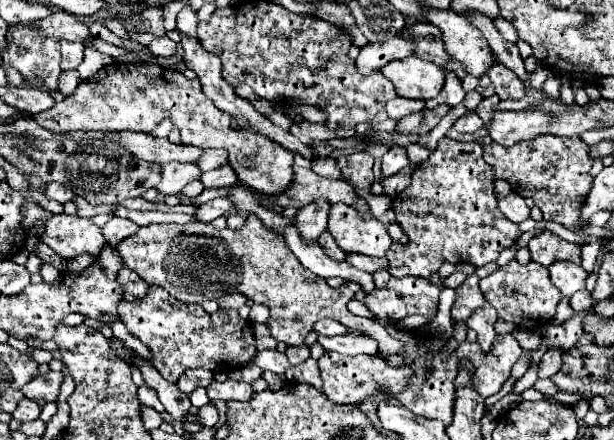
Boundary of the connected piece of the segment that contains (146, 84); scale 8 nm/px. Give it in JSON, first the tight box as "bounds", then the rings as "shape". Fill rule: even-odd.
{"bounds":[35,62,293,194],"shape":[[[137,62],[137,64],[111,64],[101,68],[97,74],[93,74],[89,80],[81,82],[77,90],[67,96],[63,102],[57,102],[51,110],[41,112],[35,116],[35,122],[43,126],[45,130],[51,130],[55,134],[67,132],[67,130],[101,130],[101,132],[121,132],[121,130],[135,130],[135,132],[150,133],[161,120],[169,118],[175,128],[179,128],[181,142],[191,144],[197,148],[225,148],[229,152],[229,164],[237,172],[237,178],[261,194],[279,194],[285,188],[289,188],[293,180],[293,154],[285,150],[283,146],[277,146],[277,142],[265,138],[259,132],[247,130],[247,128],[231,128],[229,126],[229,114],[223,110],[217,110],[209,98],[205,98],[201,90],[201,82],[187,80],[179,70],[163,68],[159,64],[147,64],[147,62]]]}

